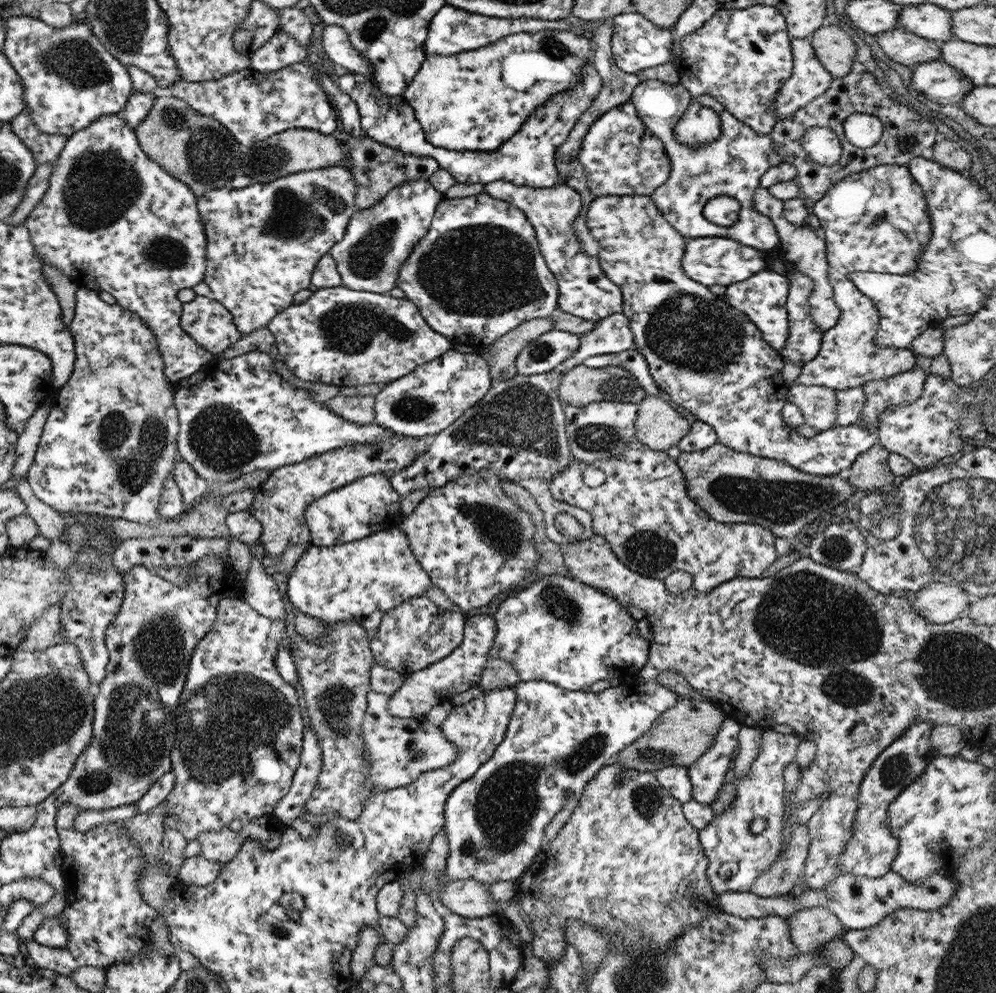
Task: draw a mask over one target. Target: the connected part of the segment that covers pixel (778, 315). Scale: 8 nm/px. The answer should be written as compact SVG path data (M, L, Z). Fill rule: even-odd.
M768 270L754 274L748 280L742 280L742 282L727 286L724 295L727 304L743 313L756 326L762 339L778 352L787 342L789 330L787 314L788 284L790 284L788 277Z

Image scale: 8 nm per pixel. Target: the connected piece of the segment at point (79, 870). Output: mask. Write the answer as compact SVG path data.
M63 805L57 813L56 820L56 832L59 835L59 850L63 853L61 872L64 876L65 889L66 889L66 909L60 915L63 924L68 928L68 943L63 947L58 947L55 950L46 950L44 945L38 943L34 937L27 938L24 942L27 944L28 956L34 960L35 965L45 972L52 970L54 973L70 976L72 971L82 966L94 966L94 967L108 967L110 964L116 964L120 960L128 960L132 958L134 954L141 952L141 950L147 944L150 934L150 925L158 917L158 912L150 906L147 902L144 902L140 890L138 890L138 877L140 877L140 871L144 867L144 860L141 858L141 853L133 846L133 843L127 838L126 830L120 827L119 824L105 823L94 828L90 828L88 832L80 832L73 826L74 818L79 812L79 809L73 805Z

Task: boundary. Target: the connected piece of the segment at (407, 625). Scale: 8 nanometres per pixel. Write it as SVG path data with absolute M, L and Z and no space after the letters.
M424 594L410 598L406 602L400 602L396 608L384 612L380 626L371 635L370 650L375 662L384 668L399 672L404 678L410 676L446 658L460 646L466 617L466 614L457 609L438 608Z

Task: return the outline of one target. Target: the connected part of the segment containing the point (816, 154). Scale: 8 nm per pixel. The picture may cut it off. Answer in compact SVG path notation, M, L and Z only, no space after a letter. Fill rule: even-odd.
M832 130L804 132L802 146L804 146L804 152L815 163L818 162L822 166L836 164L840 160L840 156L842 156L840 139Z

